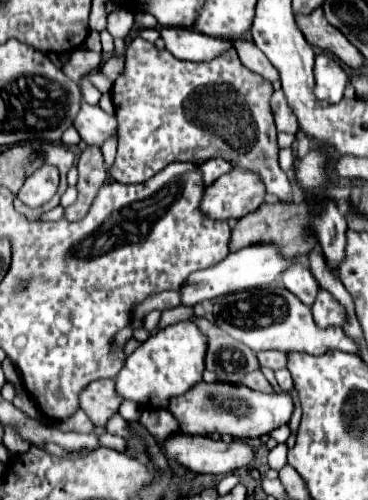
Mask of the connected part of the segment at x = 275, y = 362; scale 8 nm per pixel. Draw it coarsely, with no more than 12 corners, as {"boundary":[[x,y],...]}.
{"boundary":[[261,351],[257,359],[261,367],[273,371],[287,367],[287,353]]}

